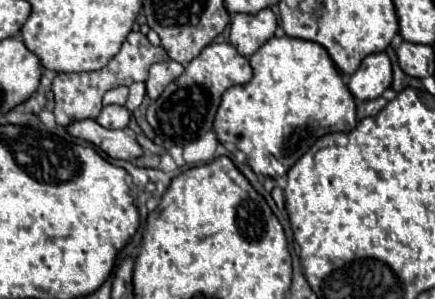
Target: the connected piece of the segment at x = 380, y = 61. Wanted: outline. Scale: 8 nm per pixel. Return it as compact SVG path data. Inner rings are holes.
M372 53L364 57L360 69L348 79L348 87L356 99L376 99L392 83L392 63L390 57L382 53Z

